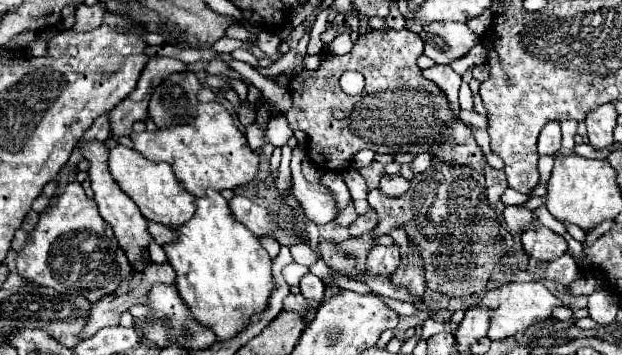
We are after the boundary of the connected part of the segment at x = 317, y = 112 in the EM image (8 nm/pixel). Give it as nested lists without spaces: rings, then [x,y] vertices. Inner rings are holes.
[[[373,30],[365,36],[361,36],[361,42],[355,42],[349,54],[335,56],[329,52],[321,54],[321,64],[317,70],[305,70],[291,78],[289,82],[289,94],[293,98],[293,108],[287,112],[279,112],[287,118],[291,130],[303,130],[309,136],[307,142],[307,156],[313,164],[323,166],[325,170],[345,172],[351,158],[363,150],[369,148],[373,152],[381,154],[421,154],[421,152],[433,152],[435,158],[443,162],[457,162],[457,164],[469,164],[471,168],[477,168],[483,172],[485,166],[485,154],[477,146],[471,130],[449,112],[449,104],[445,94],[427,78],[423,78],[421,68],[417,66],[417,58],[423,54],[423,42],[419,34],[413,34],[409,30]],[[347,70],[357,70],[365,76],[365,90],[357,96],[349,96],[343,90],[339,90],[339,76]],[[335,110],[341,110],[345,114],[343,120],[337,120],[333,116]]]

